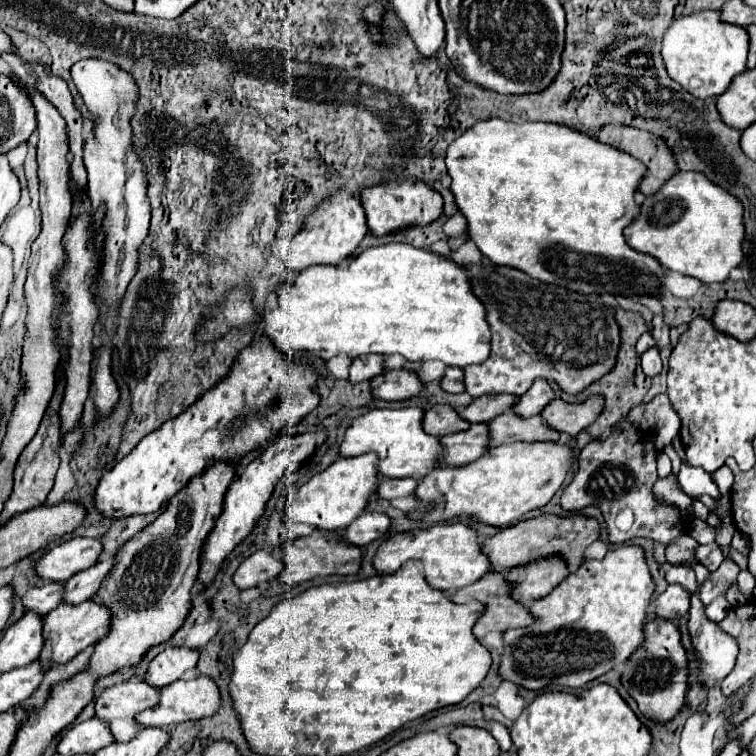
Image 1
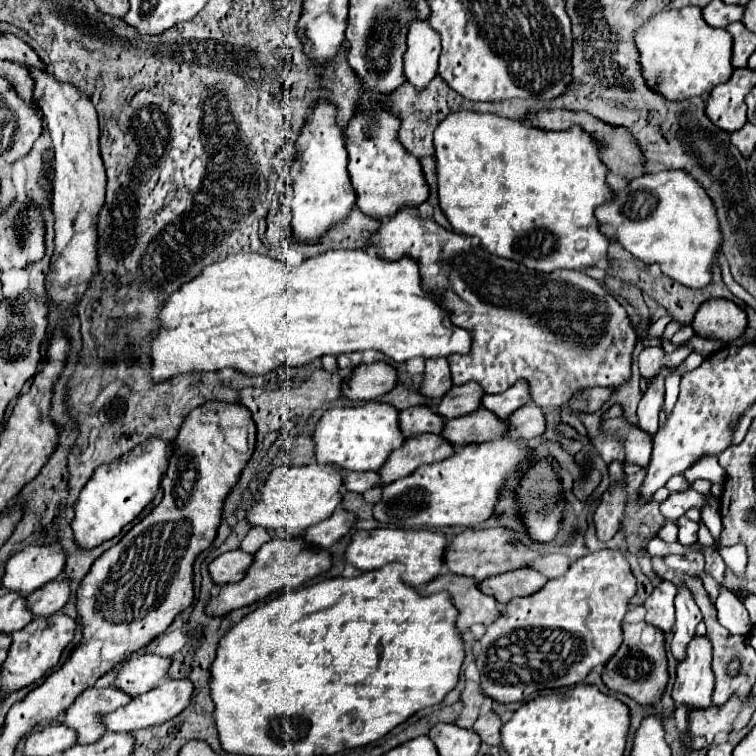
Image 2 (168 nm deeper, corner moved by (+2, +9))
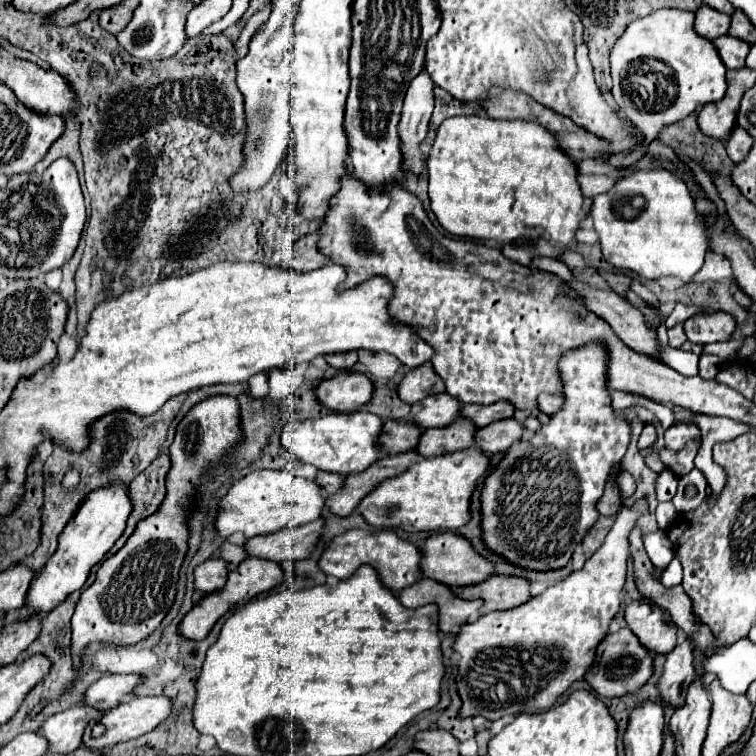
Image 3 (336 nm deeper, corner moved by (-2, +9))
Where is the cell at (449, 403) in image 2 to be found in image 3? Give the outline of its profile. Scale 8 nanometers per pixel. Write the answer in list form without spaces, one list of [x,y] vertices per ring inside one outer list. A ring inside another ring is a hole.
[[[439,394],[433,398],[423,398],[421,400],[421,412],[413,418],[413,422],[421,428],[443,428],[449,422],[457,420],[459,416],[461,402],[453,402],[449,394]]]

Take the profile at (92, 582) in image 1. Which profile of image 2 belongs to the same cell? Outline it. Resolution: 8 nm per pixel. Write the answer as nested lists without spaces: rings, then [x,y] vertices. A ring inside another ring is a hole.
[[[57,580],[57,582],[49,582],[41,588],[37,588],[33,594],[29,594],[29,606],[33,610],[35,616],[51,616],[55,612],[59,612],[67,602],[69,602],[69,594],[71,594],[71,580]]]

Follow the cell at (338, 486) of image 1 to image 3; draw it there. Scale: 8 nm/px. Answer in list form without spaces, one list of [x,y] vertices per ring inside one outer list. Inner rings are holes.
[[[257,470],[237,480],[219,502],[215,516],[215,530],[221,538],[243,534],[245,538],[271,534],[287,526],[301,526],[321,518],[323,498],[317,490],[317,482],[309,478],[297,478],[287,470]]]

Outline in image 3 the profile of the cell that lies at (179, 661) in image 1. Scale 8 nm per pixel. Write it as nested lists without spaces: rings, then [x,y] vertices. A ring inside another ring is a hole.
[[[137,674],[125,676],[105,676],[91,684],[83,694],[83,704],[95,710],[111,710],[117,706],[117,700],[129,694],[135,686],[139,686],[143,678]]]

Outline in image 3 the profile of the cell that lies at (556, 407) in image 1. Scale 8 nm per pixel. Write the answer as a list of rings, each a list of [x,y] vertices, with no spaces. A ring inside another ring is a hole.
[[[509,418],[477,430],[473,436],[473,444],[485,454],[499,454],[505,452],[511,444],[519,442],[521,432],[523,426],[515,418]]]

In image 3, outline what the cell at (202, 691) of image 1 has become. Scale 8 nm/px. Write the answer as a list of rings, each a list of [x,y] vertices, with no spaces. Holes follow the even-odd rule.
[[[165,696],[133,698],[131,702],[127,702],[127,704],[119,704],[117,708],[113,708],[113,710],[109,710],[109,712],[103,712],[101,718],[89,722],[87,728],[85,728],[85,732],[83,732],[83,740],[81,740],[81,742],[83,742],[85,748],[101,752],[101,750],[105,750],[105,748],[115,746],[117,742],[133,740],[133,738],[139,738],[139,736],[151,732],[155,726],[159,726],[159,724],[165,720],[165,716],[169,716],[169,712],[171,712],[171,706],[169,706],[169,698],[165,698]],[[97,724],[101,724],[101,726],[105,728],[103,734],[99,734],[99,736],[93,734],[93,728],[95,728]]]

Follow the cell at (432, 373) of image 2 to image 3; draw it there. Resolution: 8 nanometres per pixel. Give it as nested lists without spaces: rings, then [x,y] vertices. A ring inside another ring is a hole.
[[[425,362],[417,370],[407,370],[405,378],[397,386],[397,394],[403,402],[413,404],[425,396],[445,392],[445,382],[437,378],[431,362]]]

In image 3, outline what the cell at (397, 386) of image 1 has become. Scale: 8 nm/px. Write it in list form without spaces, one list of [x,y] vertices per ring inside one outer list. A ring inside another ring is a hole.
[[[339,372],[329,380],[321,380],[315,398],[333,412],[353,412],[367,404],[373,396],[373,384],[365,374]]]

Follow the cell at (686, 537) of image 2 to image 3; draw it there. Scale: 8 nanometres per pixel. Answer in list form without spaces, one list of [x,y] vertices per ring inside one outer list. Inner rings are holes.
[[[674,558],[667,566],[665,571],[663,571],[660,581],[667,589],[669,589],[672,588],[673,586],[681,584],[682,579],[683,579],[682,565],[680,564],[678,558]]]

